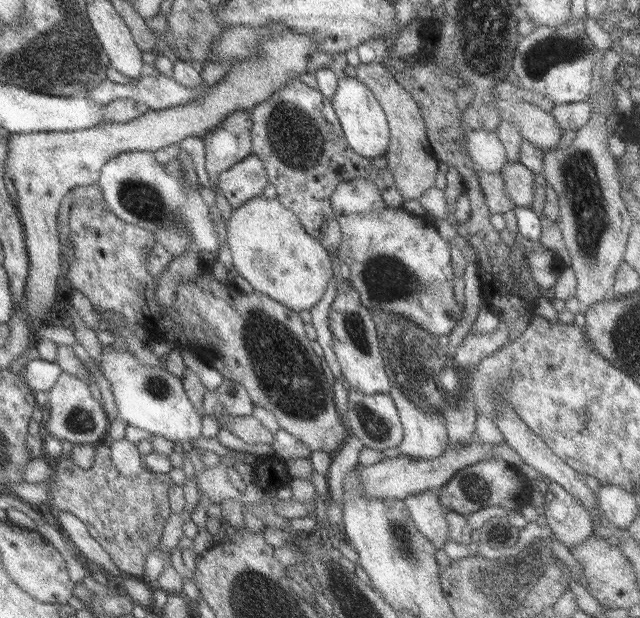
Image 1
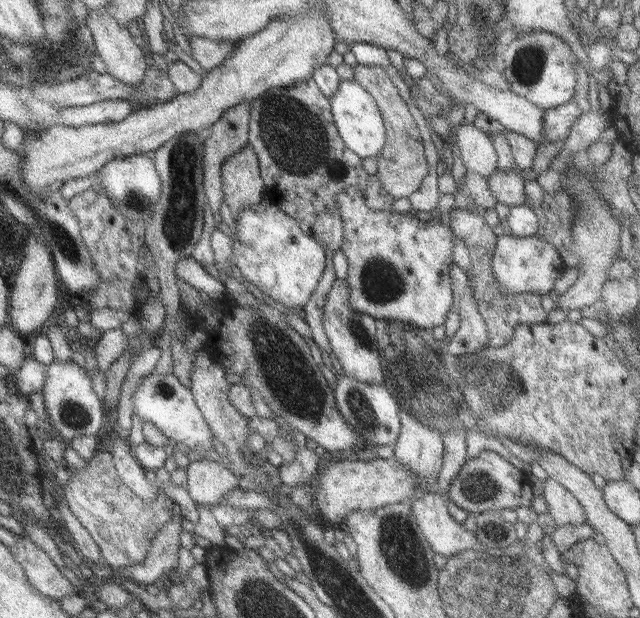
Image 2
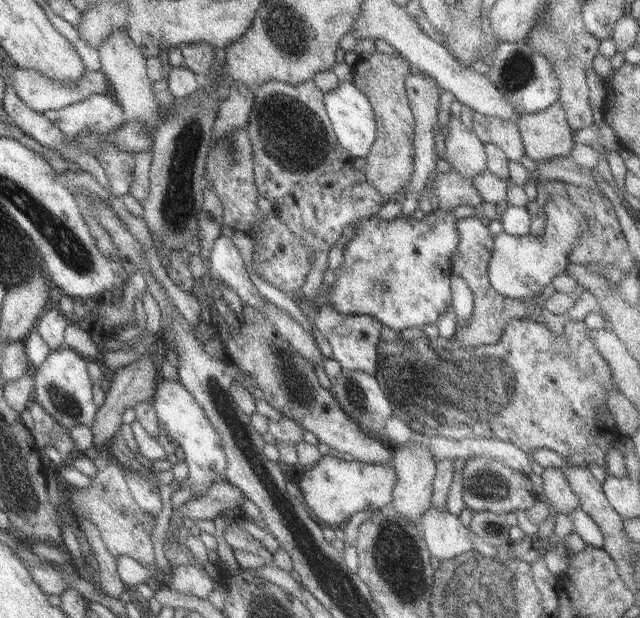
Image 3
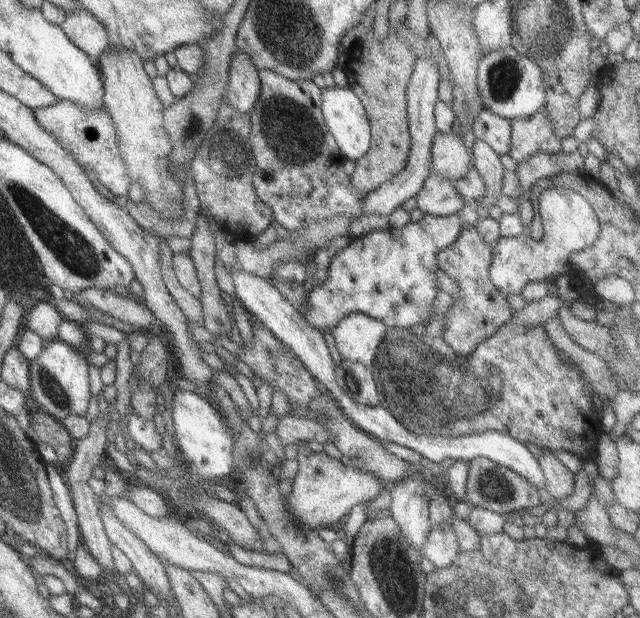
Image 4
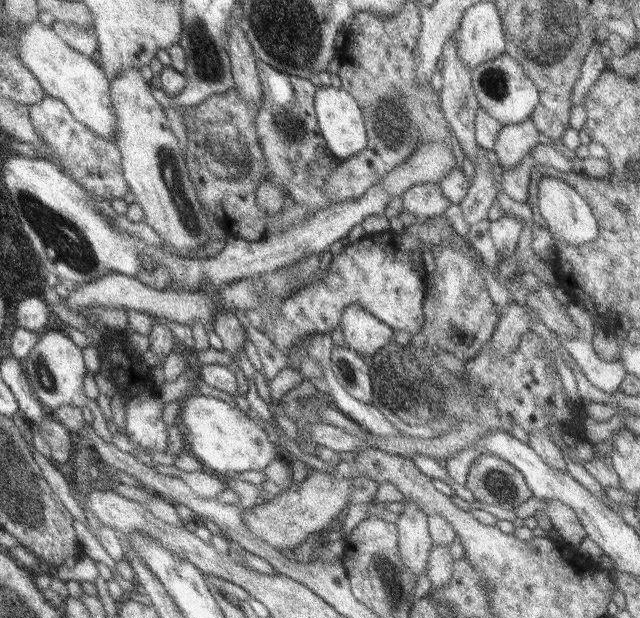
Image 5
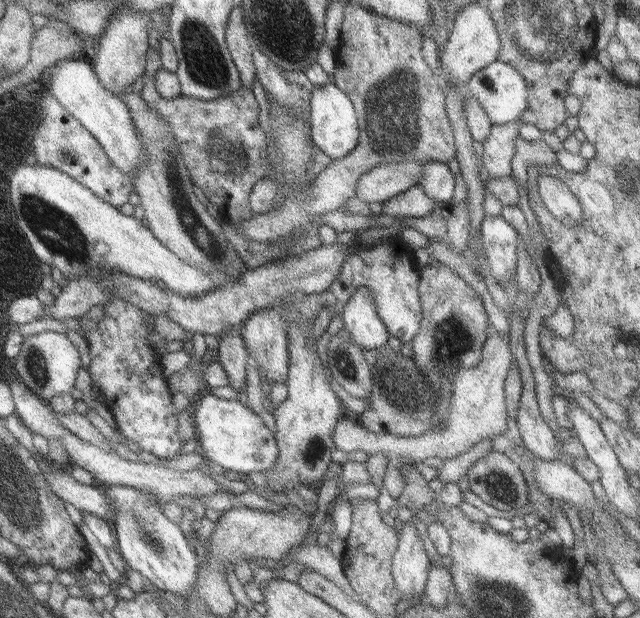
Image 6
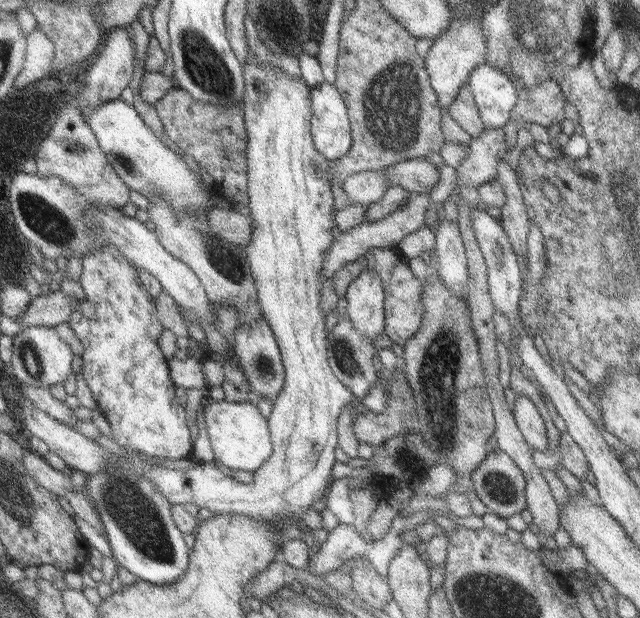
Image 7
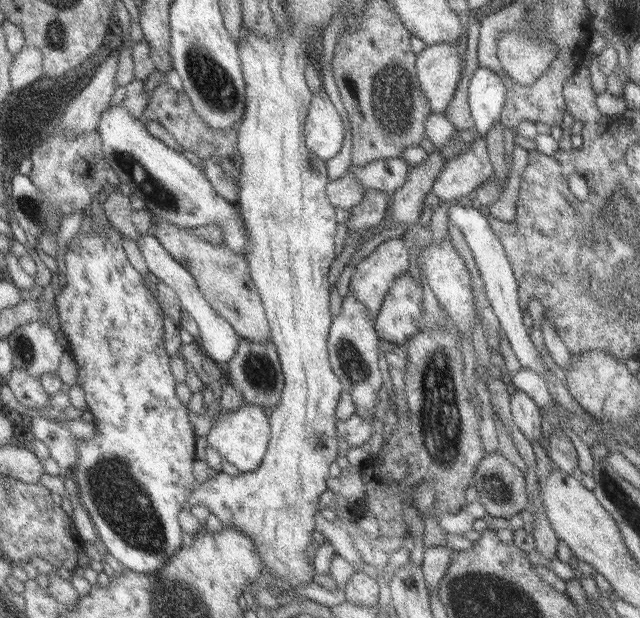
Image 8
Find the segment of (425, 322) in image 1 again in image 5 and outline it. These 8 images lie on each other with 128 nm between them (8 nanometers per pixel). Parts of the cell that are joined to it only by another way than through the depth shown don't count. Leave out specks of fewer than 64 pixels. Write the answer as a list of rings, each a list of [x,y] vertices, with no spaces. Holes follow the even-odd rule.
[[[439,216],[413,224],[413,226],[405,226],[401,234],[387,230],[366,235],[355,242],[347,244],[338,254],[332,256],[326,276],[323,276],[322,279],[313,280],[298,292],[285,296],[282,302],[277,305],[275,315],[261,313],[263,334],[271,341],[274,350],[287,357],[290,346],[293,345],[297,338],[301,338],[305,334],[327,334],[338,326],[343,309],[351,304],[363,307],[363,310],[378,318],[379,321],[395,332],[403,330],[403,332],[409,332],[410,335],[419,332],[424,321],[422,303],[426,287],[425,278],[427,276],[421,253],[430,250],[430,246],[434,246],[434,244],[443,245],[445,237],[451,237],[451,235],[455,234],[451,224],[445,220],[445,217]]]

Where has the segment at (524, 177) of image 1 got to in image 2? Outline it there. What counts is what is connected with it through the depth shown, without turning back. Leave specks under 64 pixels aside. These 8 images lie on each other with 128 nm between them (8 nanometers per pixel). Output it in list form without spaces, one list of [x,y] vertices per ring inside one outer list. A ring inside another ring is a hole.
[[[520,170],[497,171],[487,177],[487,188],[499,204],[517,206],[524,204],[526,200],[524,180],[523,172]]]

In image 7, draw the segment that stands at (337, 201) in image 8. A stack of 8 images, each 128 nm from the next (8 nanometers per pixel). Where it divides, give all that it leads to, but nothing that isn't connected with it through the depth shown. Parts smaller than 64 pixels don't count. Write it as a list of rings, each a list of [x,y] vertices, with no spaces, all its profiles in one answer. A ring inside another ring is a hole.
[[[379,170],[347,175],[340,183],[340,187],[351,205],[366,206],[377,202],[390,186],[383,170]]]

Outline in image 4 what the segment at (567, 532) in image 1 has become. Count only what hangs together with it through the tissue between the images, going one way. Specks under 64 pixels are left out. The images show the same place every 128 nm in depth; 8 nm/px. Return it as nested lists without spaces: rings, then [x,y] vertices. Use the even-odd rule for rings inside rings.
[[[545,447],[541,448],[537,460],[543,473],[544,489],[552,497],[552,502],[569,497],[574,485],[574,474],[553,457],[550,450]]]

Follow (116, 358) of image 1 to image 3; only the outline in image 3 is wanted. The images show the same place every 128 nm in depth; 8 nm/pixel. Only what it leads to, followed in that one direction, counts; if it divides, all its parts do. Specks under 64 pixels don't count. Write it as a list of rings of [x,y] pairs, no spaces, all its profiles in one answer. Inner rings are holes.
[[[161,378],[155,384],[150,402],[155,411],[155,418],[163,424],[161,433],[171,436],[173,444],[183,450],[183,462],[186,464],[186,469],[181,474],[187,478],[187,481],[185,483],[180,481],[181,486],[176,492],[172,492],[170,501],[172,509],[177,509],[185,502],[204,494],[211,482],[215,480],[215,476],[223,474],[226,465],[223,447],[221,447],[219,435],[207,421],[203,409],[179,382]]]

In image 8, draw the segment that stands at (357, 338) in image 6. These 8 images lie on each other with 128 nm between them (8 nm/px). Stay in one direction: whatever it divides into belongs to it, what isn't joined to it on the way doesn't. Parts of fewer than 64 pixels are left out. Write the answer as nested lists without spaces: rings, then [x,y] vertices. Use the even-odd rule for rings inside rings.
[[[396,236],[391,239],[386,239],[375,249],[363,257],[363,260],[359,261],[355,265],[355,270],[350,277],[349,290],[352,291],[358,302],[365,307],[367,311],[367,317],[373,322],[373,318],[377,315],[381,302],[391,286],[391,282],[401,276],[401,274],[406,274],[407,264],[409,264],[409,249],[407,249],[407,244],[403,243],[401,236]]]

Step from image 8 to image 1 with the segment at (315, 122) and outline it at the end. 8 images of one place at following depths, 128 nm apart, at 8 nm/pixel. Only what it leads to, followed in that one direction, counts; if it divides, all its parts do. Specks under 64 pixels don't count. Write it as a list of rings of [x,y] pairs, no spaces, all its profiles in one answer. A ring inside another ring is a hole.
[[[345,76],[337,79],[336,90],[331,96],[330,104],[347,147],[352,152],[369,160],[384,155],[389,144],[386,118],[371,92],[361,82]]]

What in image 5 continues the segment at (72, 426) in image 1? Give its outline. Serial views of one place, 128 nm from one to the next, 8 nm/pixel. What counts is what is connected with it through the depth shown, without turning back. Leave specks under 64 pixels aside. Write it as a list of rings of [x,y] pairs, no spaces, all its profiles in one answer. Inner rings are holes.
[[[45,330],[38,336],[37,343],[31,347],[31,352],[20,359],[20,364],[41,406],[43,404],[45,408],[51,410],[61,405],[73,405],[79,408],[95,406],[95,399],[87,398],[83,394],[81,382],[86,370],[83,366],[81,349],[67,337],[65,331]]]

